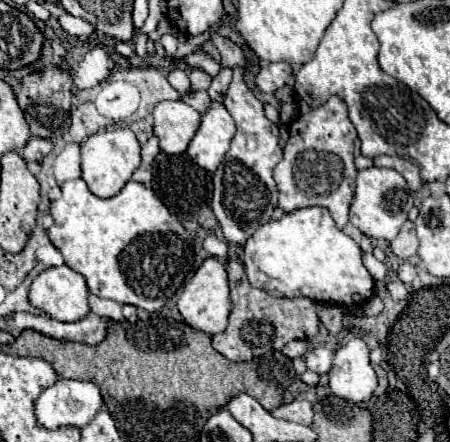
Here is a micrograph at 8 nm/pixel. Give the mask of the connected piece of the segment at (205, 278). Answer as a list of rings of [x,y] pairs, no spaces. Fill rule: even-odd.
[[[207,257],[201,267],[193,273],[193,277],[189,277],[179,293],[177,293],[177,309],[181,313],[181,317],[185,319],[185,323],[191,329],[203,331],[207,335],[215,335],[221,333],[227,327],[227,315],[231,311],[231,303],[229,303],[229,285],[227,285],[227,273],[225,273],[225,265],[221,265],[219,259],[215,257]]]

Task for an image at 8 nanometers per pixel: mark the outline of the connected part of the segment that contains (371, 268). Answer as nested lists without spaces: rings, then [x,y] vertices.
[[[363,253],[363,265],[365,265],[365,269],[371,273],[371,277],[373,277],[375,281],[385,279],[385,275],[387,275],[387,267],[385,267],[385,263],[377,261],[371,253]]]

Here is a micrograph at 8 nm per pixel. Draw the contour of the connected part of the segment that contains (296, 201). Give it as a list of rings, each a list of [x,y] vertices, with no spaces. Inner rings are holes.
[[[331,95],[323,105],[309,107],[299,101],[297,117],[289,123],[289,141],[283,149],[283,159],[273,171],[279,191],[279,207],[295,211],[299,207],[327,207],[339,229],[349,223],[349,207],[355,195],[357,167],[353,163],[353,143],[357,131],[347,117],[347,105],[341,97]]]

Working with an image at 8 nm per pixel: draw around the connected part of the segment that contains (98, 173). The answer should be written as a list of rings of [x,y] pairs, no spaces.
[[[129,127],[99,131],[81,143],[81,171],[83,171],[81,179],[87,183],[91,193],[101,199],[115,197],[123,189],[123,185],[131,179],[133,171],[139,167],[139,161],[141,161],[139,141]]]

